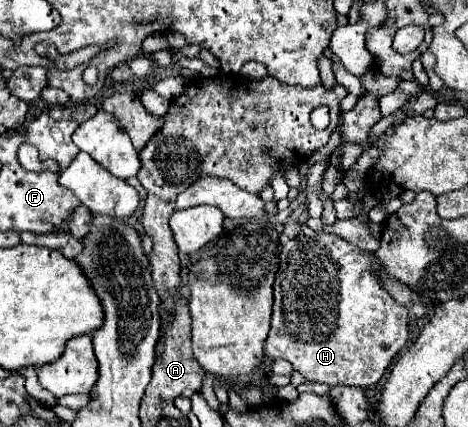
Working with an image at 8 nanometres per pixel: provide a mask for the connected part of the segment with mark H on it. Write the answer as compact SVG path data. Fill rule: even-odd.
M317 231L313 237L301 233L291 239L281 251L273 295L275 303L271 331L265 339L265 357L269 361L287 359L295 371L299 371L309 381L327 383L331 387L371 387L383 377L385 369L407 343L409 307L397 305L397 301L393 301L393 297L389 297L389 293L383 289L377 277L373 255L359 249L341 235Z

